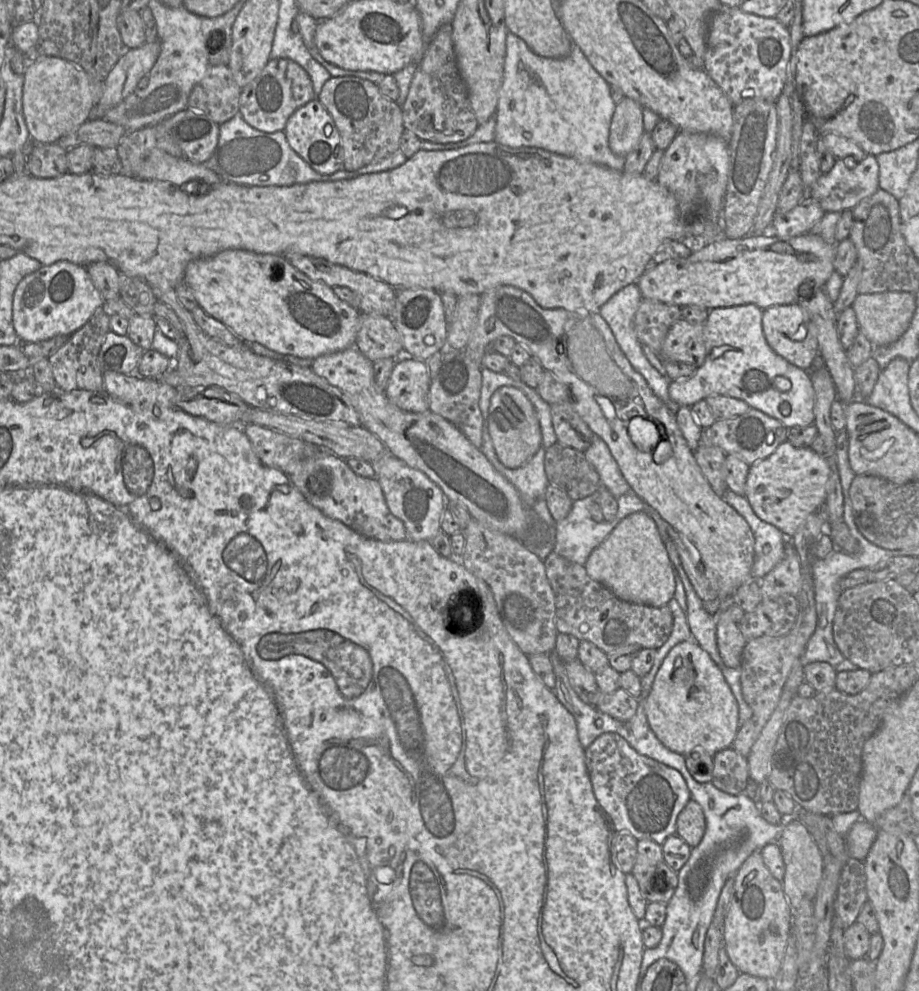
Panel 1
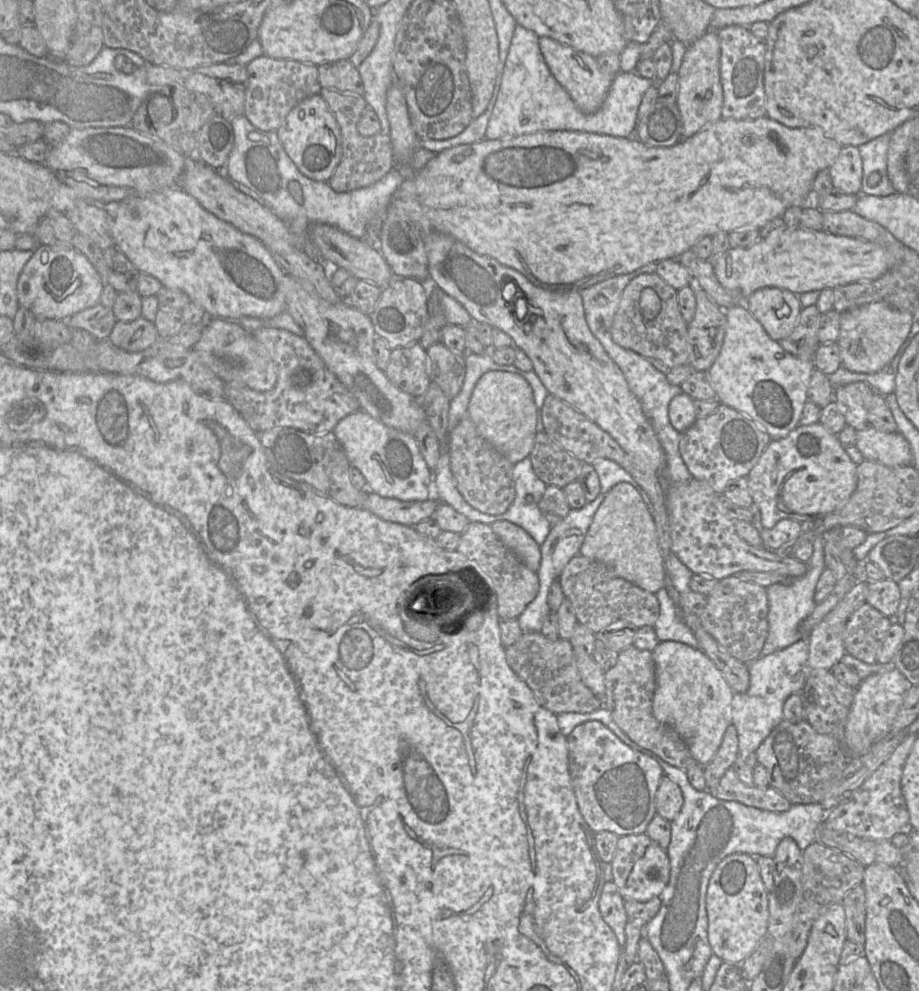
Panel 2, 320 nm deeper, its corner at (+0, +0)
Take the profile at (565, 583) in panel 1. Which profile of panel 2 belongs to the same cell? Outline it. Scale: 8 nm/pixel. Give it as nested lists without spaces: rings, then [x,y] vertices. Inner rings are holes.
[[[581,554],[570,559],[559,577],[559,582],[564,597],[573,606],[578,623],[595,635],[617,621],[629,622],[637,628],[654,627],[659,617],[660,604],[655,594],[641,589],[619,577],[606,565]]]

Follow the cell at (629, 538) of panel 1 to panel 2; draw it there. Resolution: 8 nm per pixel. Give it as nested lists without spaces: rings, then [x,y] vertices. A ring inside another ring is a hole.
[[[627,482],[616,484],[605,495],[579,554],[606,565],[619,577],[650,593],[655,594],[667,586],[665,560],[659,548],[653,516],[638,491]]]

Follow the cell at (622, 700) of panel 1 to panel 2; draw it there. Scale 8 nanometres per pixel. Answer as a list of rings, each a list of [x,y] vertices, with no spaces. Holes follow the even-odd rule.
[[[525,632],[514,644],[505,647],[505,655],[509,667],[526,683],[538,703],[554,714],[590,713],[603,706],[603,700],[583,683],[568,640],[552,641],[541,632]]]

